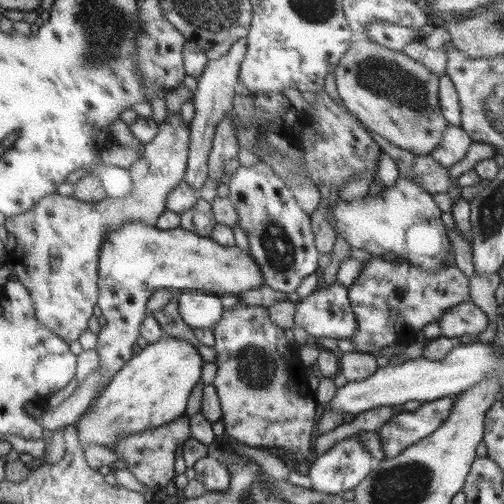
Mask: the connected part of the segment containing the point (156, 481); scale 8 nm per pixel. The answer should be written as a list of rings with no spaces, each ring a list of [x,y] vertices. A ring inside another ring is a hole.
[[[184,414],[180,418],[150,429],[144,433],[136,433],[128,437],[122,437],[114,443],[112,450],[116,452],[118,460],[124,460],[127,469],[134,477],[144,484],[148,490],[155,492],[166,488],[167,484],[176,476],[175,460],[178,447],[192,437],[189,416]]]

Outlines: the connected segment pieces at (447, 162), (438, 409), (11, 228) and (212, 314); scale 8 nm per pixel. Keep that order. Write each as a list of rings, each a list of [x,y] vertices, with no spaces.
[[[448,125],[442,133],[440,144],[429,155],[443,167],[450,168],[466,156],[472,142],[461,126]]]
[[[448,396],[424,402],[414,411],[396,412],[377,432],[385,456],[398,457],[408,447],[430,437],[448,418],[454,403],[454,396]]]
[[[180,112],[167,113],[157,135],[145,145],[144,154],[129,168],[133,178],[133,192],[126,198],[107,196],[103,201],[82,202],[72,195],[62,196],[55,191],[41,198],[28,212],[6,218],[5,227],[8,233],[16,237],[16,247],[8,252],[6,261],[12,269],[12,276],[28,289],[40,322],[53,333],[59,334],[68,344],[78,339],[82,331],[88,328],[88,320],[94,314],[94,306],[99,297],[97,262],[106,234],[110,229],[131,220],[155,226],[157,218],[166,211],[167,192],[185,178],[190,140],[189,124],[190,122],[182,119]]]
[[[190,289],[178,292],[178,295],[180,316],[192,328],[212,328],[224,314],[219,295]]]

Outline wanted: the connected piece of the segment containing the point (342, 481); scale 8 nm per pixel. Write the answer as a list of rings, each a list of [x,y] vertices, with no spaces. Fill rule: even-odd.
[[[356,435],[350,436],[310,464],[310,489],[334,495],[354,490],[372,471],[374,464],[362,440]]]

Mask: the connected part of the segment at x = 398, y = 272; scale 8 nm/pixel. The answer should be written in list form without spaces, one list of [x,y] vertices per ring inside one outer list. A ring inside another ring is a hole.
[[[382,256],[363,261],[359,278],[347,289],[359,328],[352,341],[358,351],[376,357],[381,355],[380,349],[395,344],[396,336],[404,334],[408,327],[422,329],[438,321],[449,308],[471,298],[469,278],[460,270],[453,268],[428,273],[410,263],[388,262]]]

